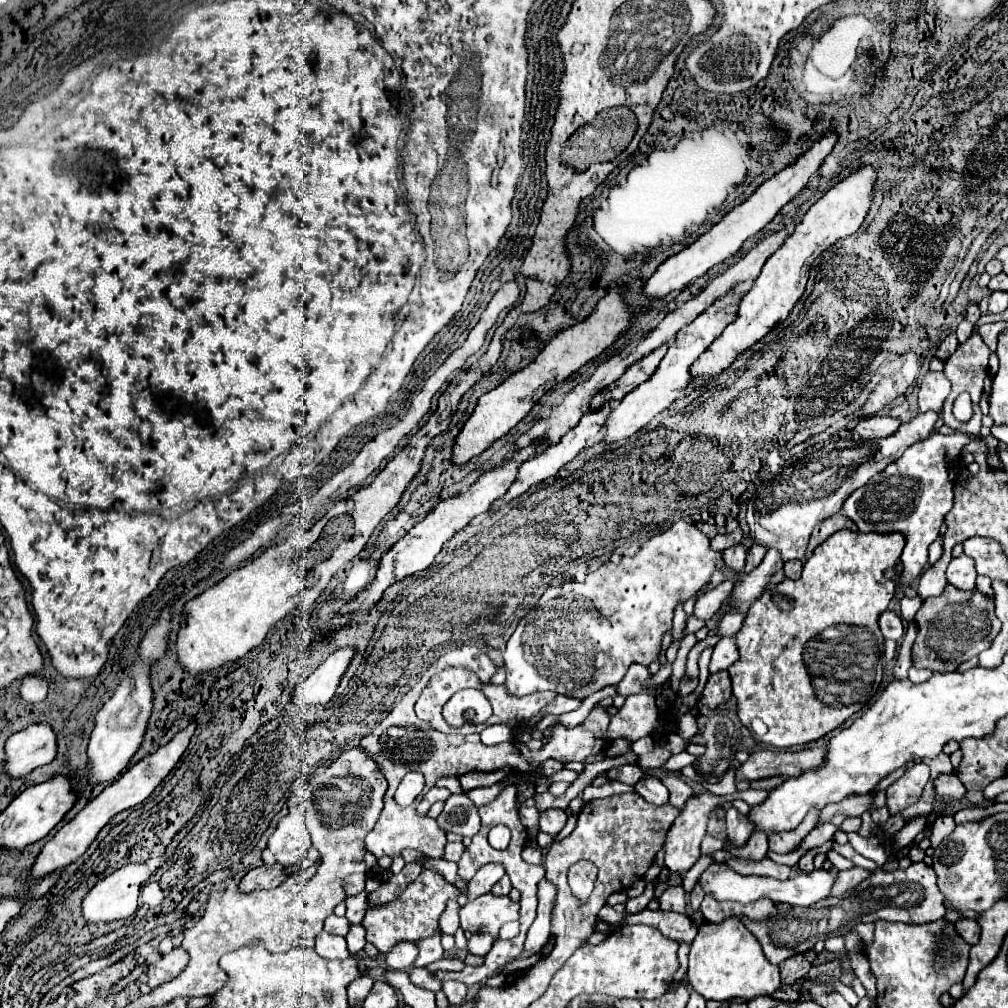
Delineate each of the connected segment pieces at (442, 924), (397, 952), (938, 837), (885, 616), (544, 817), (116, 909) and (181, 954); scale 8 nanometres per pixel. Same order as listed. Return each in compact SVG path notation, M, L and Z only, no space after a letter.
M449 900L447 902L447 907L443 915L441 915L441 919L439 919L439 929L443 933L453 935L457 931L457 927L460 927L459 909L460 906L455 900Z
M399 943L385 955L385 961L391 969L407 971L409 967L413 967L415 957L417 957L417 945L415 943Z
M939 815L933 823L933 831L931 831L931 847L937 847L953 829L955 829L955 821L953 821L953 815Z
M883 611L879 615L879 627L881 627L881 633L885 639L901 639L903 635L903 623L899 619L899 615L895 611Z
M545 809L541 811L539 825L541 825L541 831L555 837L565 827L565 821L567 821L567 815L563 809Z
M137 863L117 869L101 879L83 899L83 917L87 923L109 923L131 917L139 903L139 889L151 877L151 871Z
M175 947L171 953L163 955L161 961L155 967L149 967L149 973L147 973L149 981L147 981L147 985L151 989L155 989L155 987L159 987L165 981L175 979L185 969L187 961L189 961L189 953L183 947Z

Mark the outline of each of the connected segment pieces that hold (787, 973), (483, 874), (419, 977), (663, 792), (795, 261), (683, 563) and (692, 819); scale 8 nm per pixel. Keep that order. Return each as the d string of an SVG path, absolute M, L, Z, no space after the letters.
M809 949L807 953L797 953L789 959L785 959L783 963L779 963L779 969L781 969L781 981L783 983L795 983L797 979L805 977L807 971L811 969L811 963L815 961L817 953L815 949Z
M489 863L489 865L481 867L481 869L477 871L477 875L475 875L475 877L467 883L467 887L465 887L467 899L473 901L473 899L489 893L491 887L493 887L503 875L505 875L505 871L503 871L503 865L499 865L499 863Z
M413 967L409 971L409 979L413 985L417 987L423 987L423 989L429 989L429 991L439 991L441 989L441 983L433 979L433 975L427 971L427 969L417 969Z
M645 775L641 781L637 781L635 793L645 797L647 801L651 801L653 805L665 805L669 801L667 787L663 787L663 783L653 775Z
M861 165L855 173L833 185L819 201L811 205L811 209L805 213L795 231L785 239L785 243L777 249L777 253L773 253L767 259L761 275L755 279L755 285L739 305L739 317L725 327L725 331L711 343L707 353L699 357L695 369L691 369L691 373L695 373L695 381L717 377L725 367L729 367L739 357L739 353L757 343L777 323L787 319L793 305L801 299L809 279L811 265L821 255L821 251L831 247L835 241L853 235L861 227L873 201L871 195L875 181L877 173L873 165Z
M685 519L653 535L633 557L625 555L619 565L607 561L607 569L599 569L599 589L595 589L595 613L599 613L599 621L591 621L587 629L575 629L575 633L559 637L563 649L555 653L555 665L531 665L527 657L519 657L519 645L507 645L503 655L507 693L523 697L535 691L555 691L585 699L621 681L631 663L649 665L661 647L663 633L671 629L675 605L693 597L709 583L715 567L721 567L725 577L735 573L723 565L719 551L711 551L709 539Z
M754 789L745 791L736 791L731 795L713 795L711 791L699 791L693 797L687 799L687 803L683 805L683 809L679 811L679 817L675 819L675 823L671 825L667 839L665 839L665 865L669 867L669 871L677 871L677 873L685 873L689 871L695 861L701 855L701 841L707 833L707 823L709 823L709 815L715 807L719 807L725 801L734 801L736 799L744 800L750 807L762 803L767 798L768 792Z

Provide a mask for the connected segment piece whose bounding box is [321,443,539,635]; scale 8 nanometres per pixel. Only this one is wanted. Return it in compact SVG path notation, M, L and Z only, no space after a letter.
M531 443L531 445L525 447L525 449L517 449L517 451L511 453L511 457L507 457L503 463L499 463L499 465L491 467L489 471L481 473L479 479L469 487L467 493L455 495L455 497L449 497L449 499L441 501L421 523L417 523L405 537L401 537L401 539L393 545L391 551L387 551L387 553L383 555L381 565L379 565L379 571L377 571L375 581L371 583L371 587L369 587L367 591L361 591L361 593L357 595L357 599L351 601L349 605L343 605L341 611L339 611L339 615L333 617L333 619L327 623L327 629L323 629L321 635L327 633L329 629L343 627L343 625L347 623L347 619L349 619L349 613L353 613L353 611L357 611L357 609L361 609L361 607L365 607L365 609L367 609L367 607L373 607L373 605L381 599L383 591L385 591L389 585L401 581L401 579L407 577L407 575L413 575L413 573L417 573L417 571L427 569L427 567L433 563L435 555L441 551L443 543L445 543L451 535L455 535L459 529L463 529L471 519L475 519L475 517L479 517L481 513L485 513L487 509L491 509L491 505L507 493L507 489L513 485L513 481L515 481L515 477L517 477L519 465L523 465L527 459L535 457L535 447L537 447L537 445L539 445L539 443Z

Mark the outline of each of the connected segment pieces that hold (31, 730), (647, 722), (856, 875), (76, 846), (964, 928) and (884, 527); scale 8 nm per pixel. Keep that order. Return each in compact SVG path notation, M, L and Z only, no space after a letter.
M47 723L29 725L23 731L13 733L5 743L3 773L19 779L33 769L53 761L57 751L57 739Z
M649 693L631 695L625 699L623 707L611 717L607 737L625 737L637 741L645 735L655 735L661 731L661 717L657 713L655 701Z
M853 867L853 869L847 869L847 871L839 871L837 877L835 877L835 883L833 883L833 889L831 889L829 897L841 897L847 889L853 889L855 885L859 885L869 875L871 873L867 869L861 869L861 867Z
M189 723L171 743L167 743L165 747L159 747L155 753L147 755L137 765L129 767L119 779L115 779L95 799L91 799L69 823L65 823L55 833L53 839L49 839L45 843L45 847L41 849L41 853L37 855L37 859L35 859L35 863L33 863L31 871L29 871L29 877L31 879L43 879L45 875L49 875L49 873L53 873L57 869L65 869L67 865L71 865L73 861L77 861L87 851L87 847L93 843L93 839L97 837L97 833L107 825L107 821L111 817L115 817L117 813L121 813L121 811L125 811L129 807L135 807L141 801L145 801L153 793L153 789L171 773L171 769L175 767L175 763L179 761L179 757L187 749L193 731L195 731L195 723Z
M967 917L957 919L955 927L959 929L959 935L961 935L967 943L971 943L971 945L979 943L979 937L981 937L981 927L979 927L977 919L967 919Z
M933 433L905 449L899 461L871 477L867 485L859 487L843 503L845 515L855 521L861 533L901 533L905 537L905 549L899 563L901 571L895 567L885 571L885 575L897 583L897 595L901 595L927 565L927 547L937 539L943 519L953 507L953 485L959 477L959 453L971 439L973 437L965 433Z

